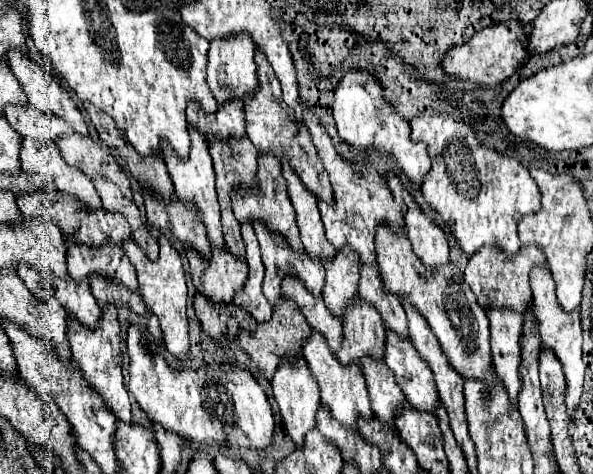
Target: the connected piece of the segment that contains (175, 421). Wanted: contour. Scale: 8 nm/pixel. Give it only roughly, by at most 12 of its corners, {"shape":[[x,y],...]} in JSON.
{"shape":[[127,331],[129,391],[201,445],[267,449],[263,387],[235,363],[173,369]]}

